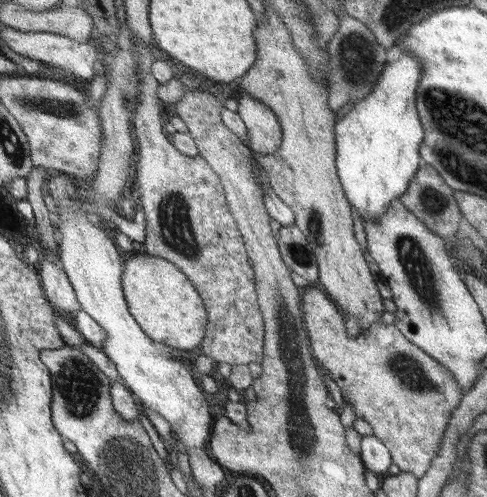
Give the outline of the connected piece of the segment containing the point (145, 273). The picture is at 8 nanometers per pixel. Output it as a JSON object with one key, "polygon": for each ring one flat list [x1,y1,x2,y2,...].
{"polygon":[[139,252,125,263,124,285,130,312,141,328,155,341,180,350,196,348,208,331,204,299,192,281,169,260]]}

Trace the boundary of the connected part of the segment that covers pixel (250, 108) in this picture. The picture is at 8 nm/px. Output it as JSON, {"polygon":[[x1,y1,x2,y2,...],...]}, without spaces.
{"polygon":[[244,93,237,101,237,113,246,125,248,144,256,158,276,153,283,139,280,117,256,96]]}

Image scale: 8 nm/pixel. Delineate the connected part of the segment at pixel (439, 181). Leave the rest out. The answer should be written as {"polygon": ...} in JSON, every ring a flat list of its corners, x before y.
{"polygon":[[421,161,420,170,414,175,408,190,399,199,418,220,423,221,438,236,448,238,458,234,458,224,462,215,457,199,454,197,454,190,445,183,445,179,432,165]]}

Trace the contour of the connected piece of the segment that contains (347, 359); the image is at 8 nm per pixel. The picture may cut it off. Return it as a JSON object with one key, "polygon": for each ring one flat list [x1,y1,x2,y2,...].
{"polygon":[[319,285,306,287,302,300,306,328,309,329,310,340,313,341,314,356,340,387,342,392,338,398,351,404,358,419,368,421,373,426,374,437,391,452,393,463,401,471,412,473,420,480,432,466,432,460,437,456,443,440,442,435,445,435,454,410,464,398,457,378,440,361,434,360,424,349,420,350,418,345,409,341,395,324,372,323,359,335,349,336,344,325,346,315]]}

